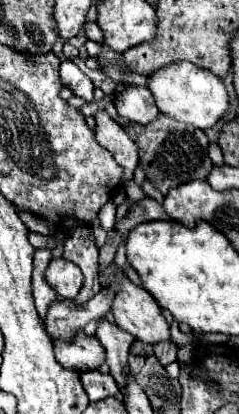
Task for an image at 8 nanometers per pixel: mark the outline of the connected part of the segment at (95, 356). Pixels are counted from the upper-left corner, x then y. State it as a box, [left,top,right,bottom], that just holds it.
[53,329,105,373]

